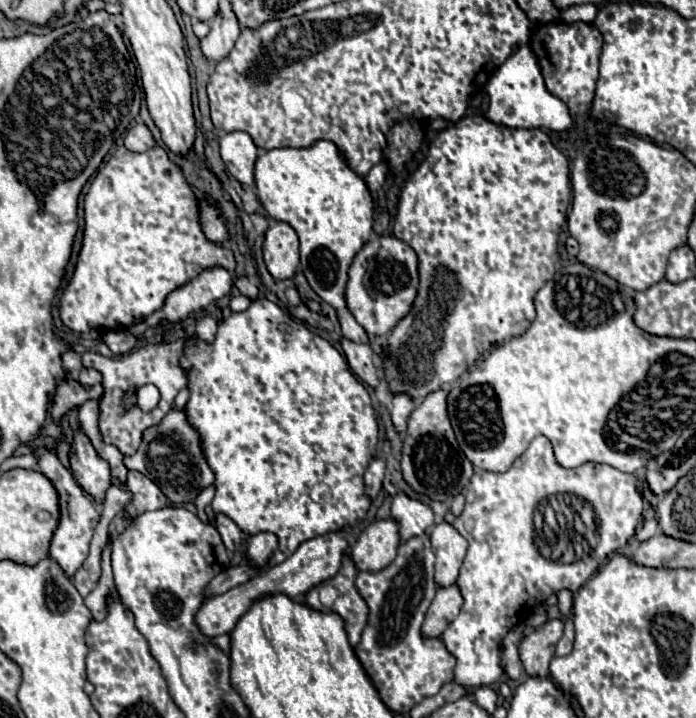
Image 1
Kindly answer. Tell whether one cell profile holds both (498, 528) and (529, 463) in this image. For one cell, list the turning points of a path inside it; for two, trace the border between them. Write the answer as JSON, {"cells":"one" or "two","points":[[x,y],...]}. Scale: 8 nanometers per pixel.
{"cells":"one","points":[[513,497]]}

